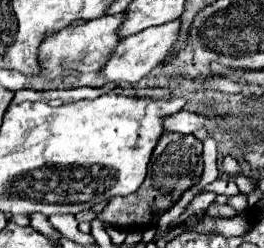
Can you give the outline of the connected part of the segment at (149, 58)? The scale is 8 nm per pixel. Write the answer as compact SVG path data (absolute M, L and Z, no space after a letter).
M173 20L173 22L167 22L163 26L153 26L153 28L147 28L147 30L141 30L139 34L133 34L133 36L127 36L123 42L119 42L119 46L113 50L107 66L103 68L103 76L109 80L109 82L139 82L141 78L145 78L153 68L157 68L159 64L163 64L163 60L169 58L169 54L173 52L175 44L179 42L179 28L181 28L181 20Z

